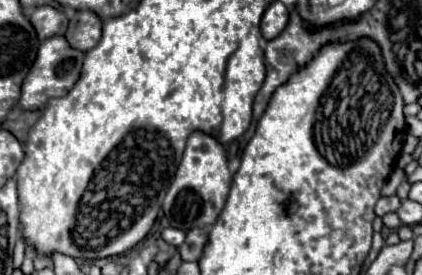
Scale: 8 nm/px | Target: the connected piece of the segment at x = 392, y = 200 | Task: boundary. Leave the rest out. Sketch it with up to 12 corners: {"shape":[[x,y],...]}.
{"shape":[[397,195],[381,197],[375,205],[379,217],[397,211],[399,199]]}

